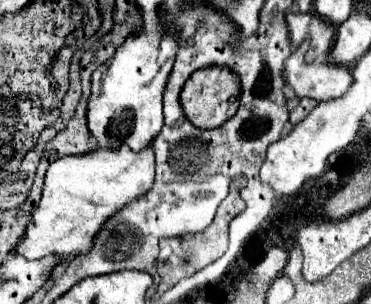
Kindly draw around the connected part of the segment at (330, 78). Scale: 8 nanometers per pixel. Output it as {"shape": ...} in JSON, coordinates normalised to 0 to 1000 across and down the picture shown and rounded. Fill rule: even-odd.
{"shape":[[[819,132],[765,211],[765,263],[798,303],[803,322],[841,329],[895,329],[916,322],[949,283],[943,230],[927,217],[889,211],[825,211],[819,178],[830,164],[830,132]]]}

